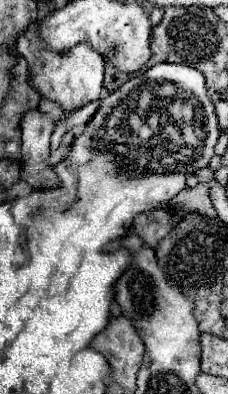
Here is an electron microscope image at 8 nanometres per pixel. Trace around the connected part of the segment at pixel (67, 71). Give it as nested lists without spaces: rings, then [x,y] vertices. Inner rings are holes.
[[[30,24],[30,28],[26,28],[26,32],[22,36],[18,36],[16,44],[18,44],[20,56],[24,56],[28,62],[30,86],[42,98],[58,102],[64,114],[76,112],[84,104],[98,100],[100,90],[102,90],[102,80],[104,80],[104,60],[94,48],[80,44],[78,48],[72,48],[68,54],[54,54],[38,38],[36,24]]]

